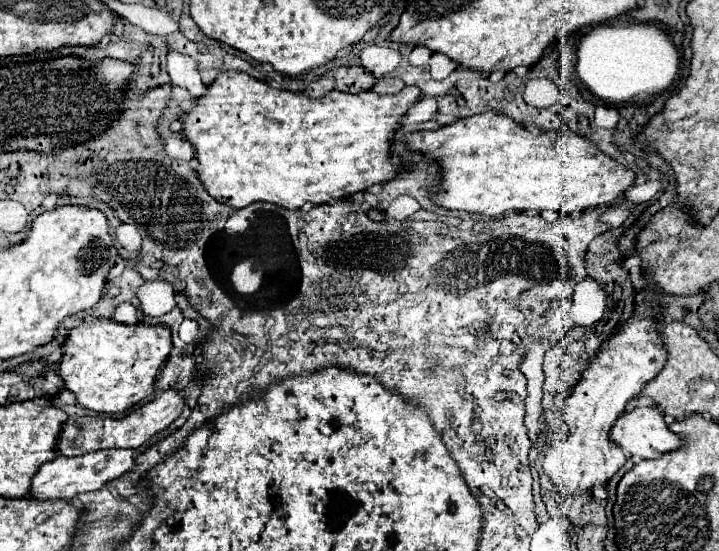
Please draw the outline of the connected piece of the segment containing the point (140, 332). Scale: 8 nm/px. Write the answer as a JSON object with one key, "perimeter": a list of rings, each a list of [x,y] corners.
{"perimeter":[[[107,318],[83,320],[67,334],[59,376],[65,388],[75,394],[79,406],[99,414],[119,414],[155,392],[157,372],[165,364],[171,346],[167,326],[127,326]]]}

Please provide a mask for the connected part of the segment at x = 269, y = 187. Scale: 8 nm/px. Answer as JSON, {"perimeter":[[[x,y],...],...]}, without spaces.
{"perimeter":[[[223,72],[209,86],[207,94],[199,96],[193,108],[181,116],[181,132],[185,140],[193,144],[197,160],[195,172],[215,200],[237,210],[253,202],[269,202],[297,210],[303,208],[305,202],[329,204],[349,198],[355,192],[397,176],[401,168],[393,164],[389,136],[417,98],[417,86],[405,86],[397,94],[375,94],[371,90],[345,94],[333,90],[321,98],[307,98],[271,88],[243,72]]]}

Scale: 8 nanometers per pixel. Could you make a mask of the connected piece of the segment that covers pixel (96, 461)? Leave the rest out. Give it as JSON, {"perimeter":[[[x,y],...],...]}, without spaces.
{"perimeter":[[[103,450],[103,452],[89,452],[87,456],[75,456],[75,458],[65,458],[57,456],[51,462],[45,462],[37,474],[33,476],[31,482],[31,492],[29,496],[35,500],[71,500],[77,494],[99,490],[105,486],[109,480],[119,478],[121,474],[129,472],[135,464],[131,458],[133,450]]]}

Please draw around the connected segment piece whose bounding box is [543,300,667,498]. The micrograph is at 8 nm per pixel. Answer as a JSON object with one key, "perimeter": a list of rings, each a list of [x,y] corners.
{"perimeter":[[[641,302],[639,308],[633,310],[633,316],[617,326],[615,334],[607,340],[607,348],[595,354],[583,372],[581,382],[567,400],[565,422],[569,426],[569,434],[557,444],[555,452],[545,454],[543,460],[543,472],[561,496],[567,498],[573,494],[585,494],[603,486],[625,464],[627,458],[621,448],[609,440],[609,432],[615,420],[623,414],[627,402],[635,398],[651,378],[655,378],[655,372],[659,372],[667,360],[655,322],[651,302]]]}

